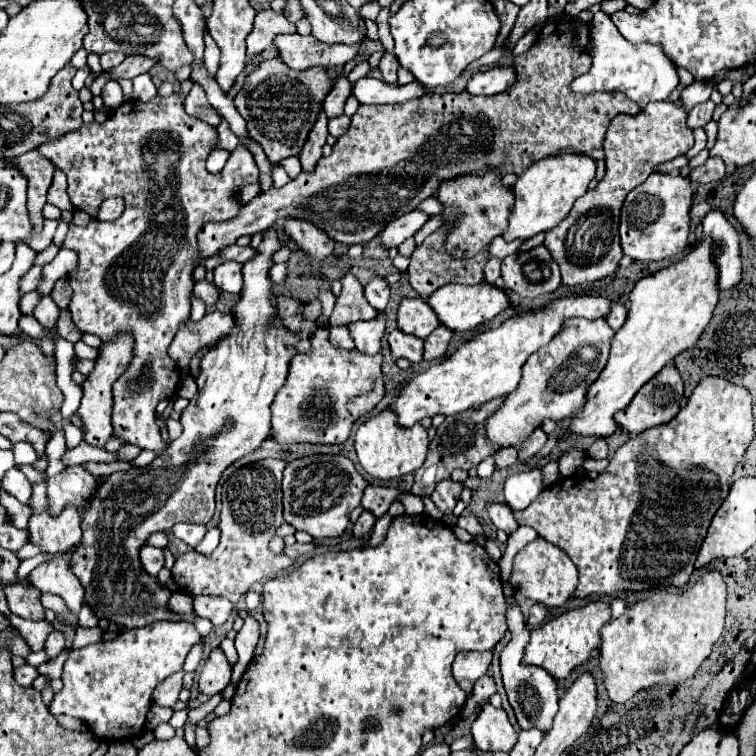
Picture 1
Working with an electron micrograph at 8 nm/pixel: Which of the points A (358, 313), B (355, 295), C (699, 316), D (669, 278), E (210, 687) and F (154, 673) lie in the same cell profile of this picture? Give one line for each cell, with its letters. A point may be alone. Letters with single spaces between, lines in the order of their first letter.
A B
C D
E
F

